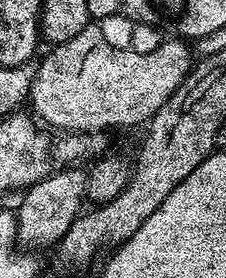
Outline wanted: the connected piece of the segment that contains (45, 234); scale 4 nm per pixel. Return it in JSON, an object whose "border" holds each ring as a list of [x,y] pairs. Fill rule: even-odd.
{"border":[[[81,166],[66,167],[62,171],[53,171],[47,179],[25,188],[22,204],[16,210],[18,221],[17,242],[23,248],[50,247],[53,248],[68,233],[71,225],[83,214],[86,199],[87,172]]]}

